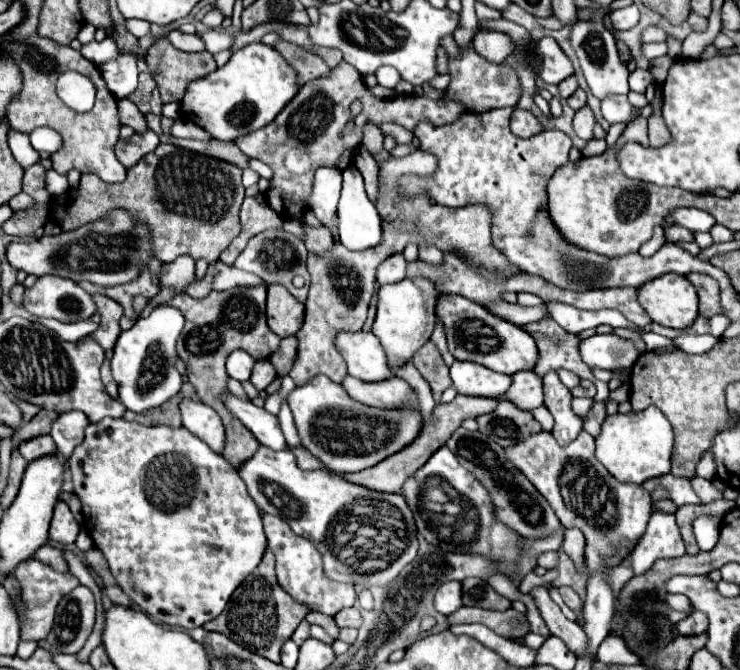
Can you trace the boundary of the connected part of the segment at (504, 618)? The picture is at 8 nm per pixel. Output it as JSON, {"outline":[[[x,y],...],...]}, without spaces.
{"outline":[[[462,606],[458,612],[448,616],[450,624],[462,624],[462,622],[478,622],[494,630],[496,634],[504,638],[518,638],[528,634],[528,620],[524,614],[518,614],[514,608],[508,608],[506,612],[494,612],[494,610],[482,610],[482,608],[468,608]]]}

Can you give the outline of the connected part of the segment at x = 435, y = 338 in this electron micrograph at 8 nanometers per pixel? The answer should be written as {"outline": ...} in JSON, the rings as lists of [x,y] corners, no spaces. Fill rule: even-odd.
{"outline":[[[436,319],[435,327],[430,338],[436,347],[438,348],[445,364],[450,367],[455,361],[455,358],[450,354],[447,347],[446,334],[444,332],[444,326],[438,319]]]}

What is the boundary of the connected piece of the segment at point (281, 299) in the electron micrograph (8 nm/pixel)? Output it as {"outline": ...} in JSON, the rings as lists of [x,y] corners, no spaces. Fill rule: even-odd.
{"outline":[[[268,286],[268,304],[266,304],[268,326],[280,338],[292,336],[302,328],[304,304],[298,302],[284,286]]]}

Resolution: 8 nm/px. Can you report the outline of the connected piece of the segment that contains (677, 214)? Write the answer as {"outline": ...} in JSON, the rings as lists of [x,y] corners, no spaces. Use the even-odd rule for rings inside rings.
{"outline":[[[678,208],[668,216],[668,220],[672,224],[682,224],[684,228],[692,232],[710,232],[710,228],[716,224],[714,216],[710,216],[704,210],[694,210],[694,208]]]}

